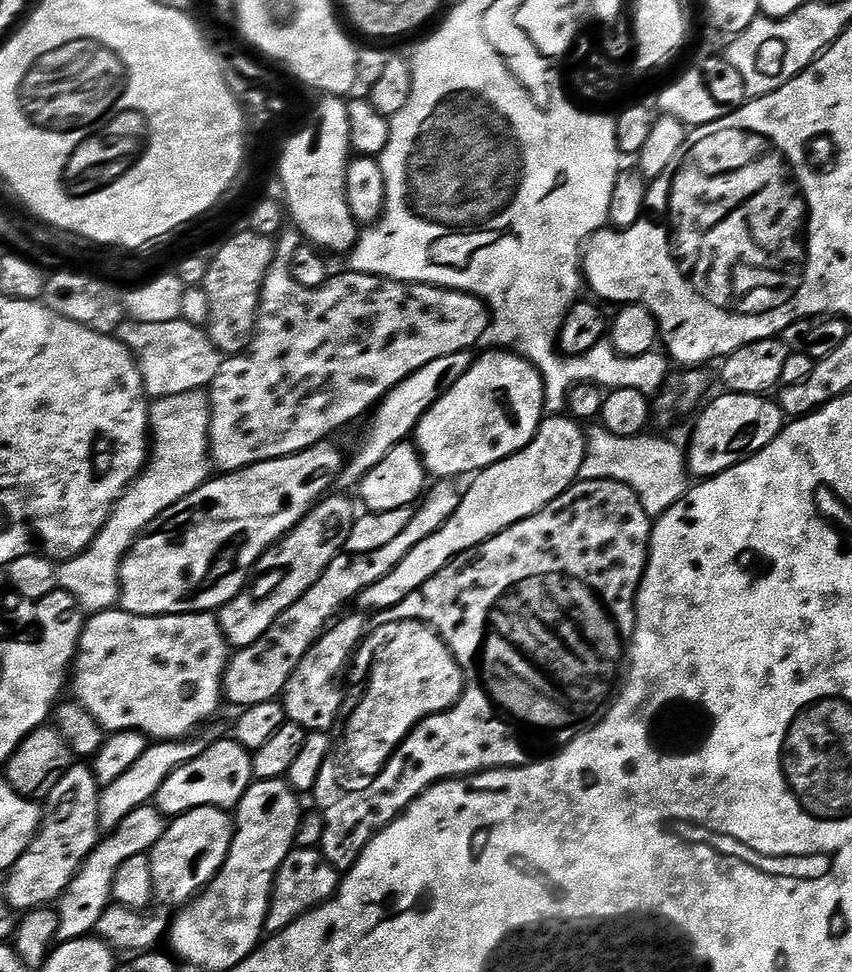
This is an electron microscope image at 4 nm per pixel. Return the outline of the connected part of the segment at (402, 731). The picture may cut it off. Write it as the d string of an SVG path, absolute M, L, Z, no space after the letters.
M407 620L404 624L395 625L394 631L396 631L396 633L389 638L388 645L380 652L380 657L373 662L372 673L368 676L368 689L365 690L364 697L357 702L356 709L349 714L348 725L344 728L344 760L348 763L349 770L356 776L365 776L365 778L377 776L386 766L386 762L396 753L397 746L416 729L416 725L422 723L427 716L437 716L438 713L447 712L449 708L453 708L464 692L464 675L458 666L458 662L454 658L454 654L449 651L444 639L442 639L429 624L423 624L417 620Z

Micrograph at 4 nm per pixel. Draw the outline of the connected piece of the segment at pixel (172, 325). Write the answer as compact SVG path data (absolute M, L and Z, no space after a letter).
M128 318L114 335L135 355L145 393L153 401L207 389L222 363L222 354L212 345L207 331L201 325L182 319L161 323L137 323Z

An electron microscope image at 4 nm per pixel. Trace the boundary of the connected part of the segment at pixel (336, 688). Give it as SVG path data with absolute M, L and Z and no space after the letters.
M348 616L339 617L325 632L314 642L314 646L298 662L298 670L290 674L290 682L286 682L282 703L284 715L289 721L304 728L305 733L328 732L336 724L340 716L340 707L344 704L344 671L356 652L356 647L364 640L364 631L368 624L365 617Z

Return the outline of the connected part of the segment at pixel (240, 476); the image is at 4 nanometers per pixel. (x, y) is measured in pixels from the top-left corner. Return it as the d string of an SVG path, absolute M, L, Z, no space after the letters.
M331 439L318 442L312 448L302 450L293 456L286 458L278 458L270 462L258 462L254 466L246 466L237 472L225 472L223 474L213 475L202 487L194 490L194 494L190 494L186 498L182 498L174 506L170 506L165 510L156 521L148 527L147 532L137 536L132 549L124 556L124 561L120 567L120 599L119 607L123 611L134 614L135 616L181 616L187 612L210 612L215 613L222 606L226 606L226 602L233 600L237 594L244 589L248 582L250 573L255 569L258 561L267 554L275 544L279 544L281 540L287 536L290 530L294 530L294 526L298 526L298 522L302 522L302 518L306 518L306 514L315 504L319 504L325 496L329 495L331 484L335 485L340 479L340 473L344 471L346 463L345 453L340 453L340 448L336 444L332 444Z

